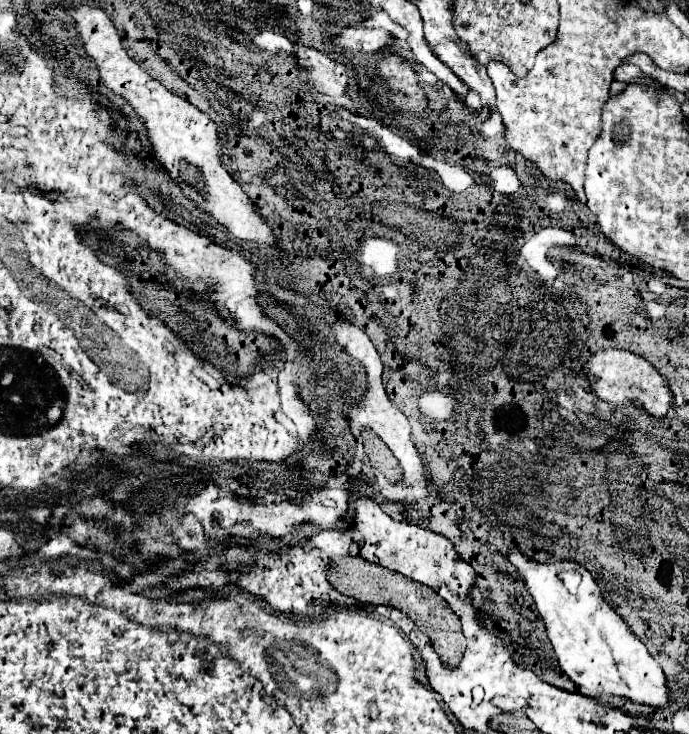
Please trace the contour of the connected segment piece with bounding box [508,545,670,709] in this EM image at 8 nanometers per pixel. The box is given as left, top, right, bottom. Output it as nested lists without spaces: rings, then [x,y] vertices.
[[[516,545],[510,549],[508,559],[524,577],[546,625],[558,665],[568,677],[572,677],[574,685],[598,695],[624,697],[652,709],[664,709],[670,705],[670,687],[662,667],[646,651],[644,643],[628,629],[622,617],[604,601],[596,579],[582,565],[574,561],[542,565],[522,555]]]

